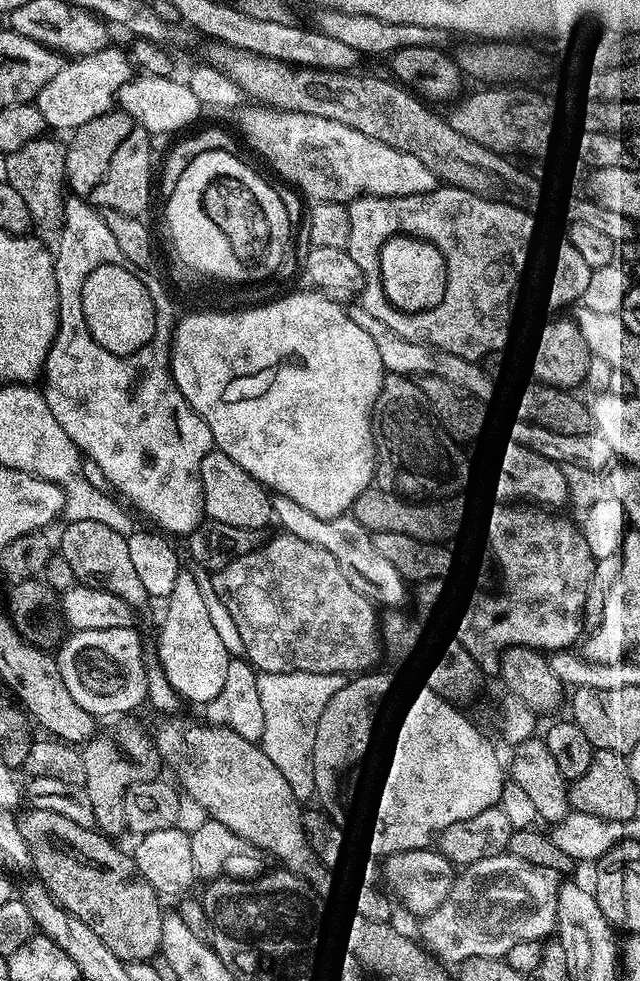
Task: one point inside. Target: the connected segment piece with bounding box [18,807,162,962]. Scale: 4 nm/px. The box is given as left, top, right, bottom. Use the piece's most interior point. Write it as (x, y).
(95, 882)

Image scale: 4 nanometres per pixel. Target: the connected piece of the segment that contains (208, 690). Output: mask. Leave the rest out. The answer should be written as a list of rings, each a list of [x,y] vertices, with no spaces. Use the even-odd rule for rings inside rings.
[[[187,568],[178,572],[165,605],[166,612],[158,634],[157,663],[185,701],[208,703],[222,690],[230,655],[213,627],[195,572]]]

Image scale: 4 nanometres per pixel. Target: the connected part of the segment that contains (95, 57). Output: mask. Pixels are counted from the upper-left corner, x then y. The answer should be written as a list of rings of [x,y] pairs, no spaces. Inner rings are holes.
[[[115,46],[69,59],[64,68],[58,70],[58,74],[54,74],[54,78],[50,78],[50,82],[46,82],[46,86],[42,86],[42,90],[36,95],[36,109],[42,114],[49,129],[81,128],[86,122],[113,111],[120,87],[133,79],[132,68],[134,69],[134,64],[129,53]]]

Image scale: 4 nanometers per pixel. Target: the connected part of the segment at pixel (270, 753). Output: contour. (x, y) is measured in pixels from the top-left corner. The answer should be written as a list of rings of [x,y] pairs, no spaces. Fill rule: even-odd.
[[[260,672],[257,675],[258,699],[262,702],[262,734],[258,743],[266,758],[282,770],[282,778],[286,778],[297,797],[315,797],[322,790],[321,769],[312,761],[316,756],[316,743],[324,732],[316,719],[324,716],[334,694],[348,691],[348,681],[343,672]]]

